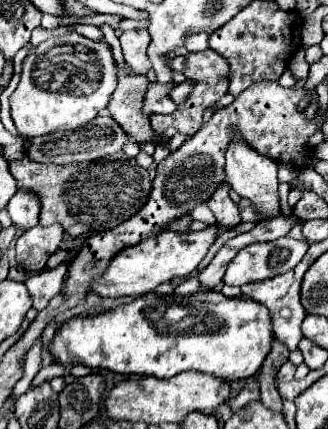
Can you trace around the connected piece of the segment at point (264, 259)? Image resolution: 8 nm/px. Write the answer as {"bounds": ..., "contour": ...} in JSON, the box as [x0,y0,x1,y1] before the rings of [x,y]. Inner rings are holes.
{"bounds":[224,236,310,286],"contour":[[[290,236],[266,244],[244,246],[238,256],[228,264],[224,284],[242,286],[248,282],[262,282],[292,270],[306,254],[310,242]]]}

